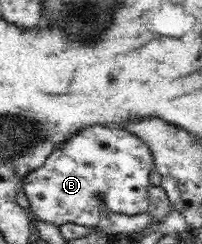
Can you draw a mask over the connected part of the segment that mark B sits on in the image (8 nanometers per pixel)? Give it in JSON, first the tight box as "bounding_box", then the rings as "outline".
{"bounding_box":[24,125,155,227],"outline":[[[115,125],[81,128],[58,145],[43,167],[24,179],[24,192],[34,217],[57,224],[98,227],[102,205],[112,212],[133,215],[148,211],[149,175],[155,167],[151,149],[135,134]]]}

